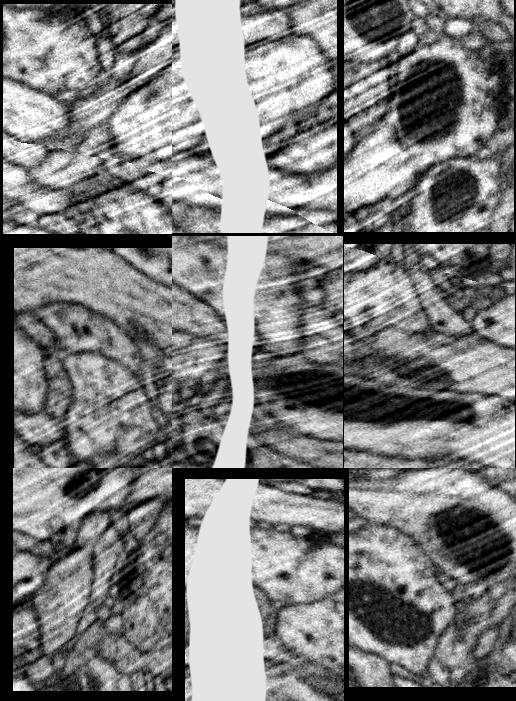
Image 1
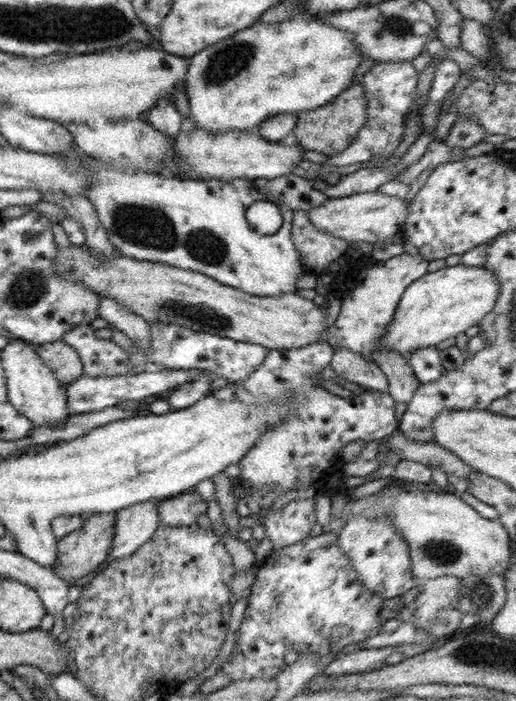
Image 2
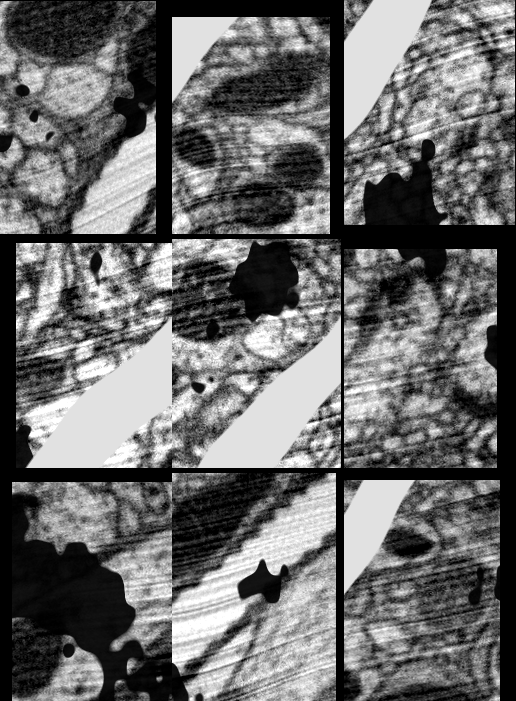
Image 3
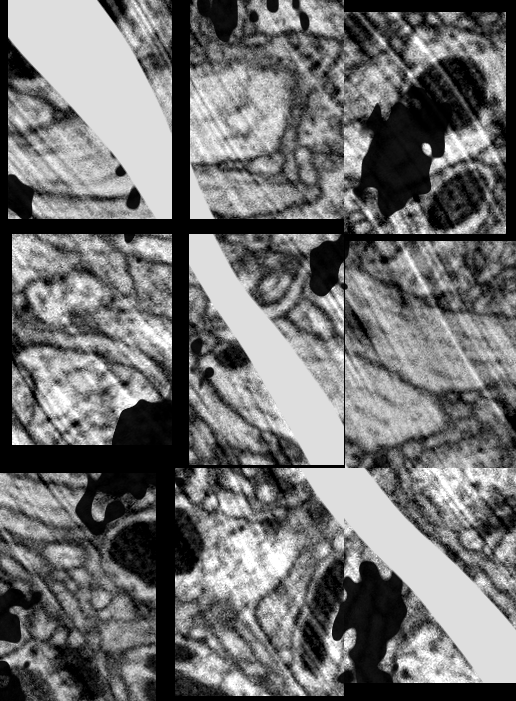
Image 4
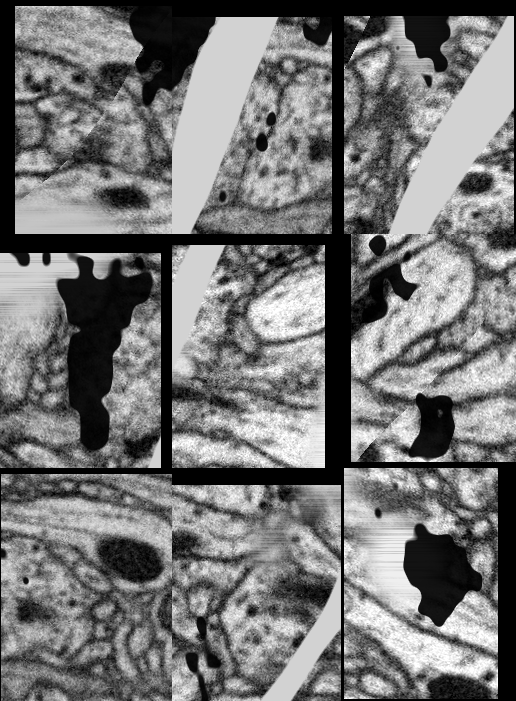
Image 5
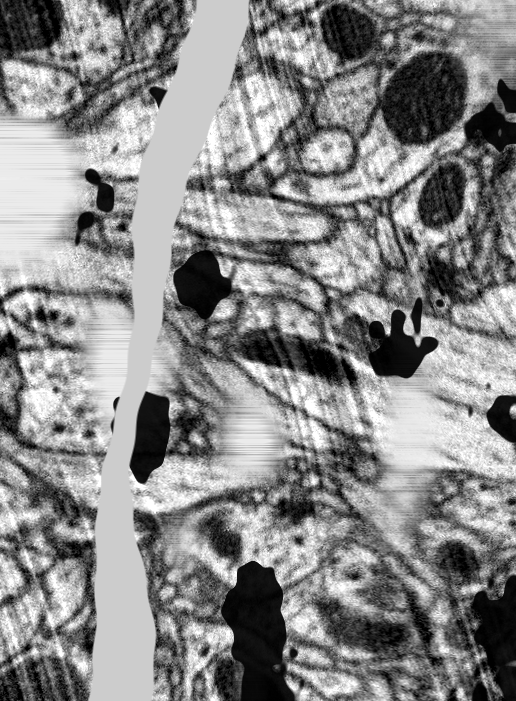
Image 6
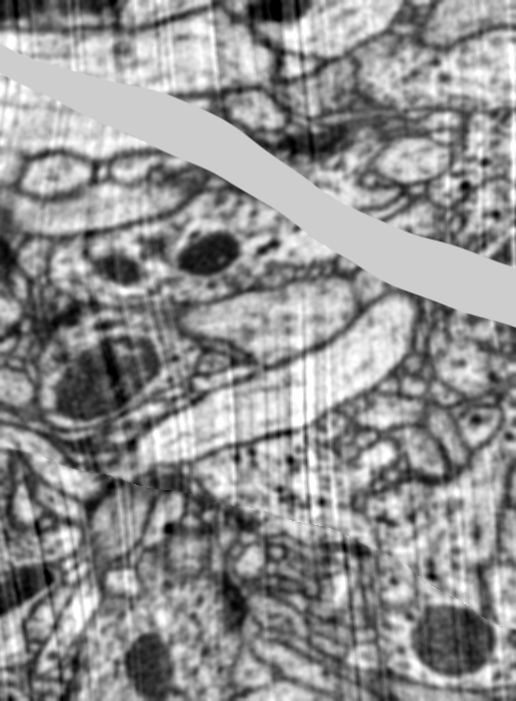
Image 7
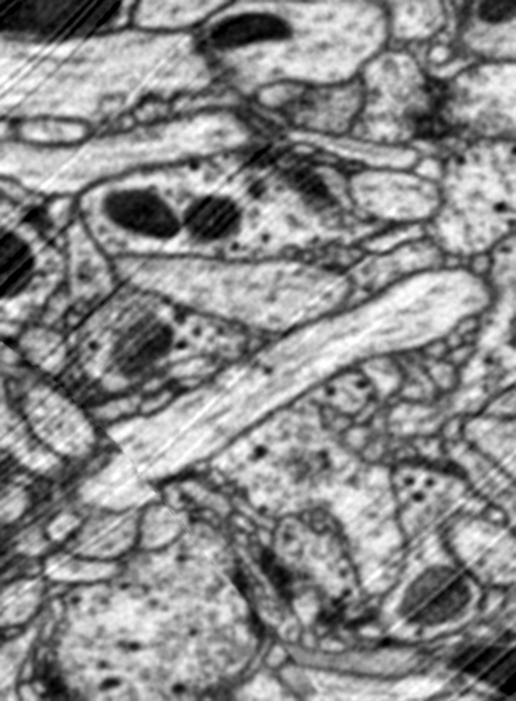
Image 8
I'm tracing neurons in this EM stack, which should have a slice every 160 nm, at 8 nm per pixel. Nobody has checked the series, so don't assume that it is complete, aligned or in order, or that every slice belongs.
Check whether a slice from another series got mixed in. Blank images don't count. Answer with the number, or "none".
3

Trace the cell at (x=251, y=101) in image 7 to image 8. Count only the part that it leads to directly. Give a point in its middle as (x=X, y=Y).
(x=348, y=149)

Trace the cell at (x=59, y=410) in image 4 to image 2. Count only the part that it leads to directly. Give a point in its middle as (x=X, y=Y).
(x=101, y=359)

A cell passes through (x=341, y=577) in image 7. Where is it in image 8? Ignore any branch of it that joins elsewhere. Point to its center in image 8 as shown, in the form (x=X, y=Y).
(x=306, y=608)

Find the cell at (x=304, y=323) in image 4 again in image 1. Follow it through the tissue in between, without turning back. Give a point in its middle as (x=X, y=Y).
(x=138, y=228)

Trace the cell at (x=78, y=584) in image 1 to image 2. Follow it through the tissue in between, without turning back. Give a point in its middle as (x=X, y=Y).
(x=81, y=552)

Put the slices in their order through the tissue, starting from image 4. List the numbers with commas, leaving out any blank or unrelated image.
4, 6, 1, 5, 2, 8, 7

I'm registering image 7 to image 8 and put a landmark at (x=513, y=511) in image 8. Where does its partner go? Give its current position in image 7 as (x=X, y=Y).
(x=497, y=544)

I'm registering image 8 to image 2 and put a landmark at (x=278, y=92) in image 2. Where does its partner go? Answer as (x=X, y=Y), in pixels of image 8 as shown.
(x=276, y=72)

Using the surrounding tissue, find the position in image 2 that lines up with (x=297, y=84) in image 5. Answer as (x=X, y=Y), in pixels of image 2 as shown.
(x=295, y=553)

